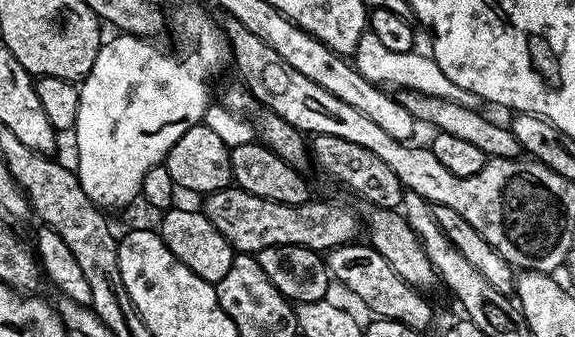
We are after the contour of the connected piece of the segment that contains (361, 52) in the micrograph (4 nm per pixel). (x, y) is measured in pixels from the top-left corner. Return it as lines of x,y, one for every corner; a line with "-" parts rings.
368,29
364,31
361,41
357,41
353,62
361,73
361,77
365,77
371,83
386,85
391,89
418,91
420,95
432,95
449,101
457,101
466,107
478,108
480,106
481,100
477,96
453,85
453,81
449,81
449,77
441,73
441,69
435,64
430,54
419,54
418,50
393,53
393,49
385,49
385,45
381,45
381,41
377,41
375,34

